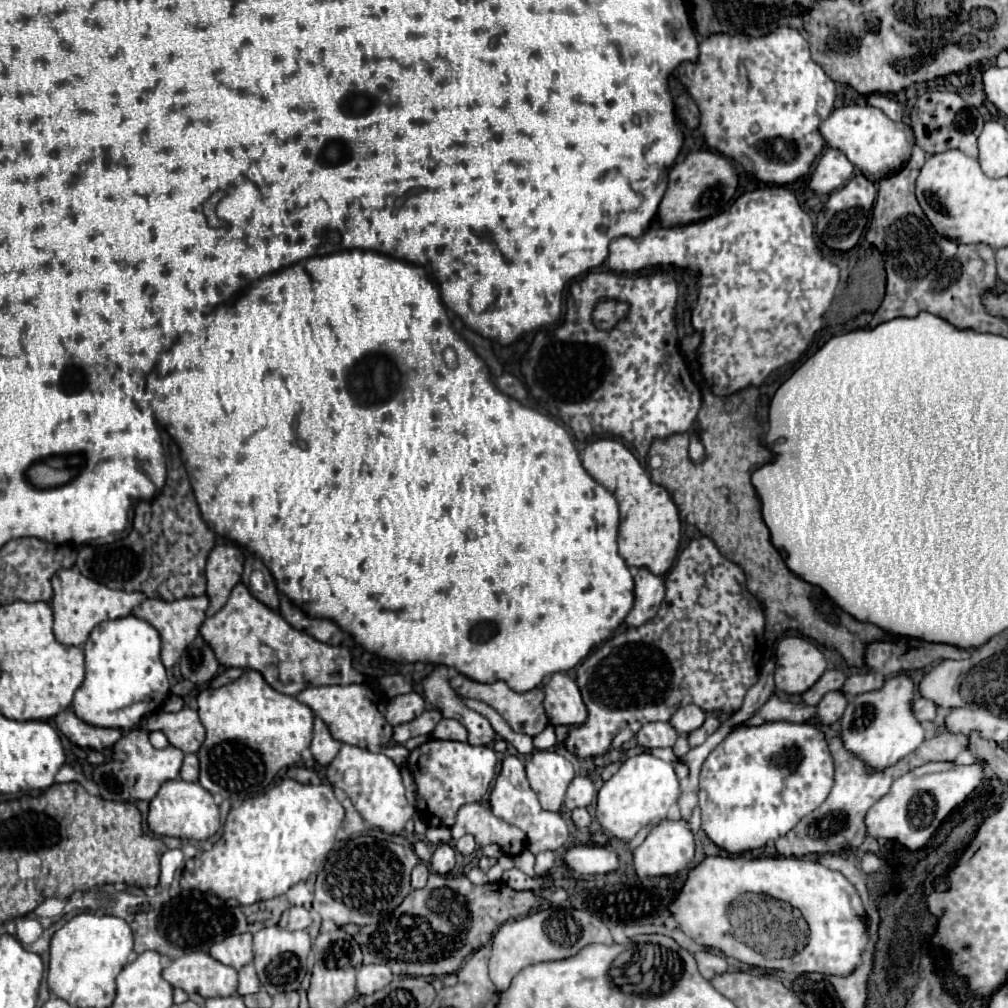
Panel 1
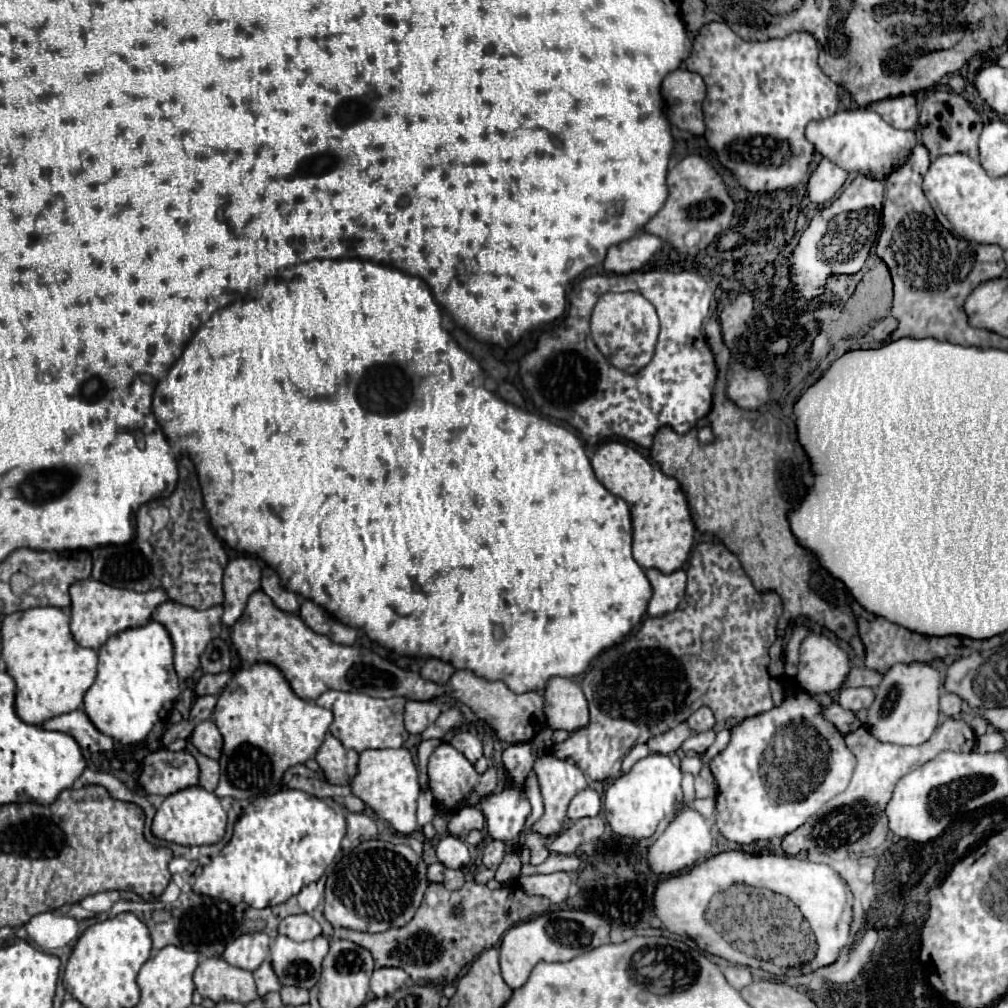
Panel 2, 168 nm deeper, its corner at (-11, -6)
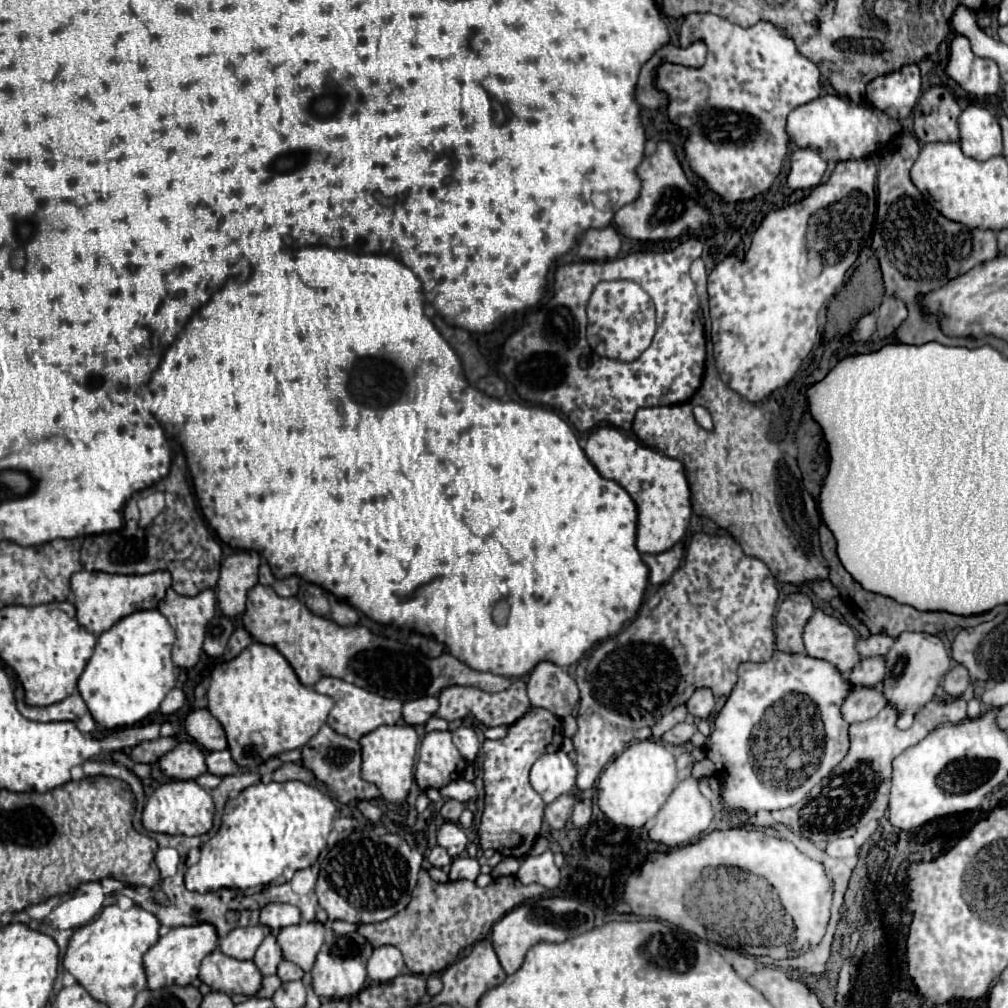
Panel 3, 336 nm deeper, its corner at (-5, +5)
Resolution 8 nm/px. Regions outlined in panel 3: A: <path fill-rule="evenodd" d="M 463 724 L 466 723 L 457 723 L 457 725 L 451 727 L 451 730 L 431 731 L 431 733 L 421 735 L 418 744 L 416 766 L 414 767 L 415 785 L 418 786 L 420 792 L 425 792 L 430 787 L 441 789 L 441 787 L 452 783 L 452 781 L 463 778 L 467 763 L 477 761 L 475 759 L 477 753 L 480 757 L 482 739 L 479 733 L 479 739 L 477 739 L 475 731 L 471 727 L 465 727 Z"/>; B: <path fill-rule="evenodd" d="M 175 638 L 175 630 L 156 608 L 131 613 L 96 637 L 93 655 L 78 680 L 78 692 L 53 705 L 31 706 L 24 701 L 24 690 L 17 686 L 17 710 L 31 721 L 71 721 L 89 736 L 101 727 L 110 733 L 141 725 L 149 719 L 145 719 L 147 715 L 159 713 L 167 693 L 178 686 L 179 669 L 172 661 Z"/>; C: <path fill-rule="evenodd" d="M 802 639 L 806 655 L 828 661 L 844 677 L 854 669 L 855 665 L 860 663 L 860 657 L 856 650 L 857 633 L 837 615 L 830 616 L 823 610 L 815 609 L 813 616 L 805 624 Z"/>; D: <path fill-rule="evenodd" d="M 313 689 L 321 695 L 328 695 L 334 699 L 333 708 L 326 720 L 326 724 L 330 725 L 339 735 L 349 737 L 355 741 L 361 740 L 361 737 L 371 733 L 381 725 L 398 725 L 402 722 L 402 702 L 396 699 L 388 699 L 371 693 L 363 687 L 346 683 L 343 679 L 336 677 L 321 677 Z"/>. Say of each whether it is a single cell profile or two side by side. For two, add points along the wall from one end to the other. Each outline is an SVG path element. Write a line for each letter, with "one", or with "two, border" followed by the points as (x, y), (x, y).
A: two, border (450, 730), (454, 746), (467, 762)
B: two, border (77, 692), (80, 694), (97, 729)
C: one
D: one

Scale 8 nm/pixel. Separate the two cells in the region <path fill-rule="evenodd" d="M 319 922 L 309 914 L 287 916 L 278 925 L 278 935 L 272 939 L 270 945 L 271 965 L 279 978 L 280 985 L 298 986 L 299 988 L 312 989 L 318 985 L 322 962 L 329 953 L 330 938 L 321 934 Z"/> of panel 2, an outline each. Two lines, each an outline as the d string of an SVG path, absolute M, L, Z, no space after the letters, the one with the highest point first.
M297 914L297 916L287 916L279 922L278 935L286 935L294 942L306 942L319 936L322 927L309 914Z
M327 934L306 942L294 942L277 935L270 945L271 965L280 985L312 989L318 985L322 962L329 953Z

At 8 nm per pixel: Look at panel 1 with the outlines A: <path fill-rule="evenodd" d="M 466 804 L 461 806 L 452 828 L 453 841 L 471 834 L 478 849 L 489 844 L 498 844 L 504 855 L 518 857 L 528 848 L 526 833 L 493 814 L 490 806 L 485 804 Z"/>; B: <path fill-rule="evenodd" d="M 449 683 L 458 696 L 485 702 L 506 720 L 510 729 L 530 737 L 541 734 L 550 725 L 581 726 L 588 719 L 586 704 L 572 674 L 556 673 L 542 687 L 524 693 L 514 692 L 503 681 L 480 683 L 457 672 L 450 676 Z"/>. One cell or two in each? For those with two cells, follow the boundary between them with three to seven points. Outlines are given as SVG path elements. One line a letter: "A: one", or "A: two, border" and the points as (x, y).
A: one
B: two, border (542, 687), (544, 694), (543, 705), (551, 724)

